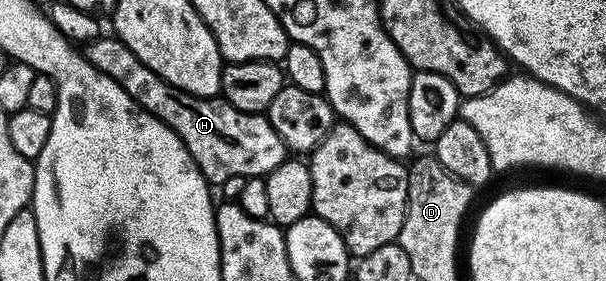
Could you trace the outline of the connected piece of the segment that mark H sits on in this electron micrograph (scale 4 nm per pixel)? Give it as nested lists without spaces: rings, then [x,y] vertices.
[[[99,36],[85,47],[86,59],[104,76],[116,80],[136,104],[156,116],[180,136],[192,160],[211,184],[221,184],[230,176],[260,178],[271,174],[277,166],[287,161],[286,145],[276,136],[276,128],[262,114],[245,114],[221,97],[201,98],[165,82],[152,68],[148,68],[117,36]]]

